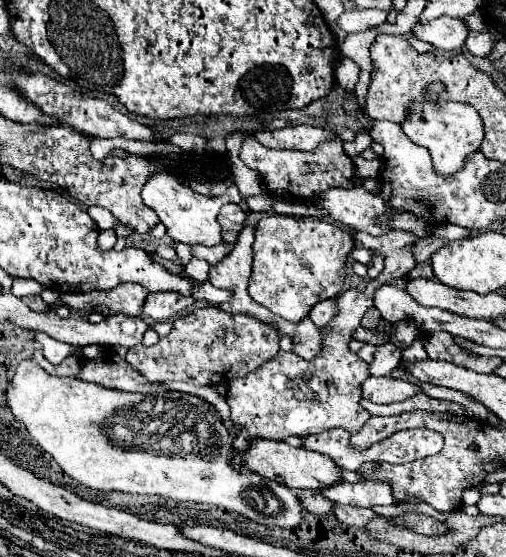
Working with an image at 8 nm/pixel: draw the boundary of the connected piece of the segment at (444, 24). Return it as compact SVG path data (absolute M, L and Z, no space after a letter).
M440 16L424 26L416 24L412 30L420 40L430 42L440 50L462 48L464 40L470 32L462 18L452 18L452 16Z

